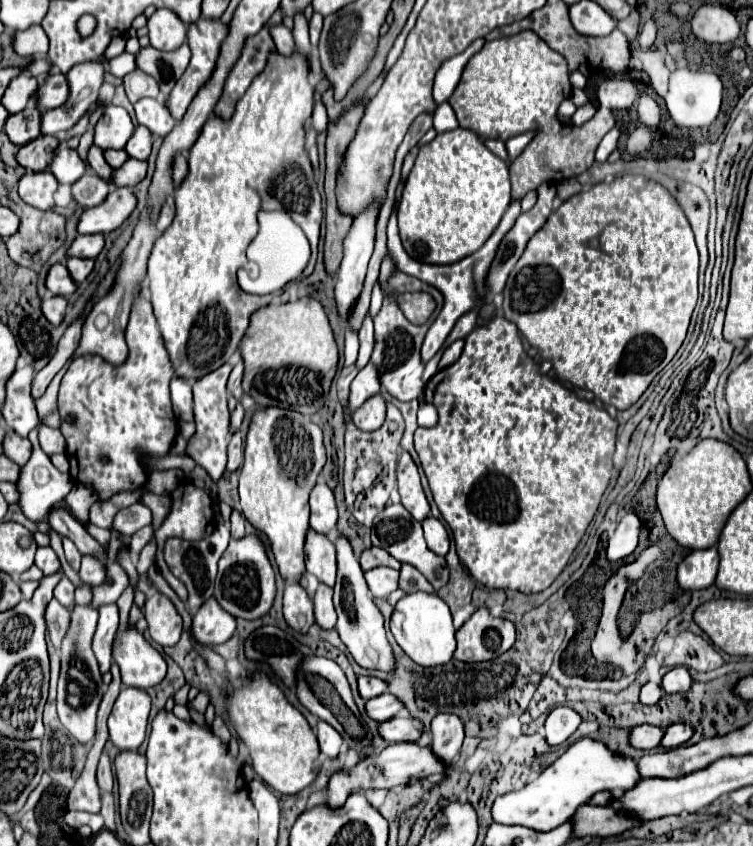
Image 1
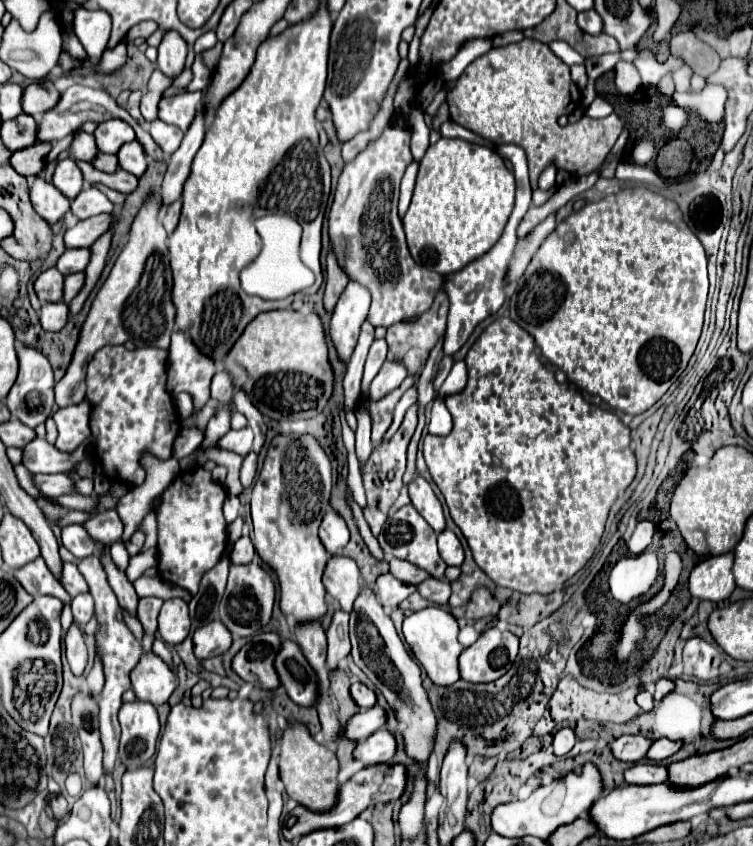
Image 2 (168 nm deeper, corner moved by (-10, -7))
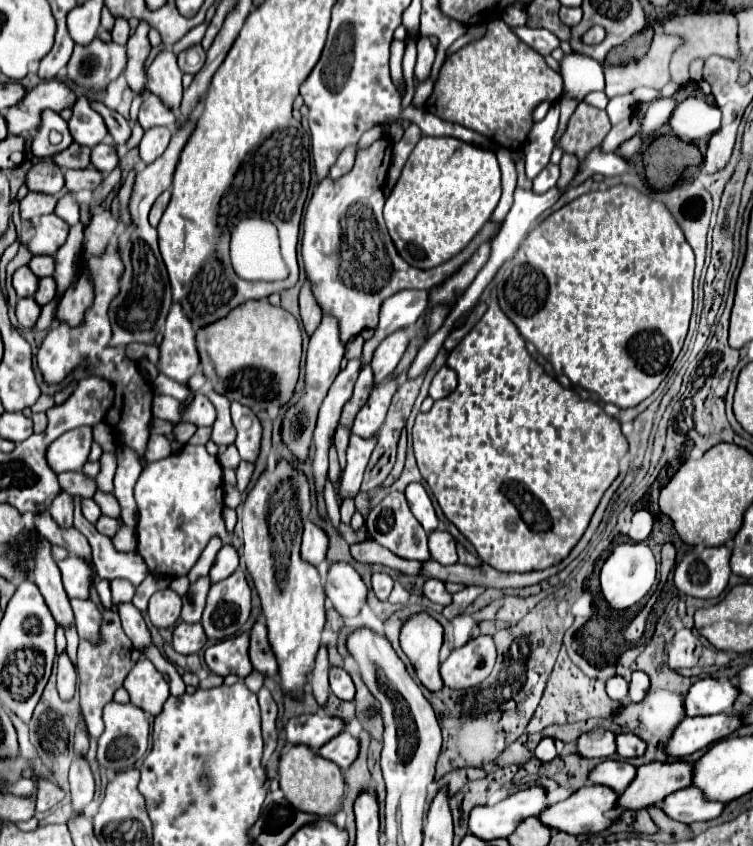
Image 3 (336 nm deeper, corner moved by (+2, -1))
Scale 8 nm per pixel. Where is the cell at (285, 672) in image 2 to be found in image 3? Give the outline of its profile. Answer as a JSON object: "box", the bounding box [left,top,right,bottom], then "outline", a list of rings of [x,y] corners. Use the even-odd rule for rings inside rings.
{"box":[250,616,278,676],"outline":[[[258,616],[254,628],[250,630],[250,660],[254,670],[258,670],[264,676],[276,676],[278,674],[278,662],[272,654],[272,646],[268,646],[268,630],[262,616]]]}

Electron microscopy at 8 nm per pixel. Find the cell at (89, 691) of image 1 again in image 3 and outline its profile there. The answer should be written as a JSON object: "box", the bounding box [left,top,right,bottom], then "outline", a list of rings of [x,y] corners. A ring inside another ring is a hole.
{"box":[70,756,94,814],"outline":[[[76,756],[70,766],[70,790],[74,812],[80,814],[86,808],[86,804],[92,802],[94,796],[94,776],[86,756]]]}

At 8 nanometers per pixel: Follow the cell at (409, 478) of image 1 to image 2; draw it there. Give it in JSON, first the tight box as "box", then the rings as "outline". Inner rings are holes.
{"box":[408,476,446,534],"outline":[[[416,476],[408,484],[408,490],[410,490],[410,500],[412,500],[414,508],[424,516],[424,520],[434,528],[434,532],[440,534],[446,528],[446,520],[442,514],[442,504],[436,498],[432,486],[424,478]]]}

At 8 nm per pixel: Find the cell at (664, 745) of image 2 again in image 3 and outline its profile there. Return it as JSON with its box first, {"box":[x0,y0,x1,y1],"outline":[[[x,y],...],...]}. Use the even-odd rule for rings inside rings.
{"box":[616,734,646,758],"outline":[[[620,734],[616,738],[616,746],[618,746],[618,754],[622,758],[634,758],[634,756],[642,756],[646,752],[646,742],[640,742],[640,738],[636,738],[634,734]]]}

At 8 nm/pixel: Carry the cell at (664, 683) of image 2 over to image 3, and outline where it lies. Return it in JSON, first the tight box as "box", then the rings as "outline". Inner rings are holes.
{"box":[630,672,650,702],"outline":[[[632,672],[632,680],[630,680],[630,700],[632,702],[642,702],[642,698],[646,696],[650,688],[650,678],[644,672]]]}

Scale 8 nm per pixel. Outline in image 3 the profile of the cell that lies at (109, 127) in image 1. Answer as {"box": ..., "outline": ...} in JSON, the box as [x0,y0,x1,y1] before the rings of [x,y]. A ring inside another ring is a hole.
{"box":[68,96,108,148],"outline":[[[84,96],[78,98],[72,112],[74,114],[72,114],[68,126],[70,126],[74,142],[78,142],[80,146],[92,148],[108,138],[108,126],[104,126],[104,120],[100,118],[100,114],[96,114],[88,106],[88,100]]]}

